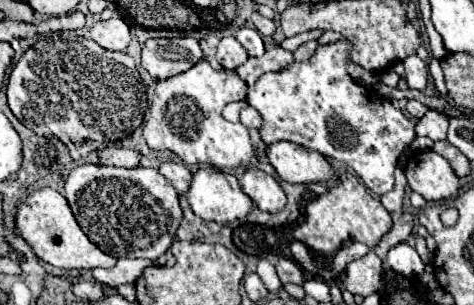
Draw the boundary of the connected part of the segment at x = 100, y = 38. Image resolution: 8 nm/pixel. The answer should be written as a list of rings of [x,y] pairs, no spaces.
[[[114,17],[108,21],[98,21],[90,29],[90,39],[94,39],[104,49],[126,51],[128,43],[130,43],[130,27],[120,17]]]

